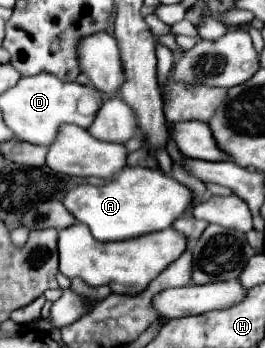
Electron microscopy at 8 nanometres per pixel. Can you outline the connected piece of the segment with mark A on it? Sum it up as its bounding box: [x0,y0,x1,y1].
[63,166,195,242]

